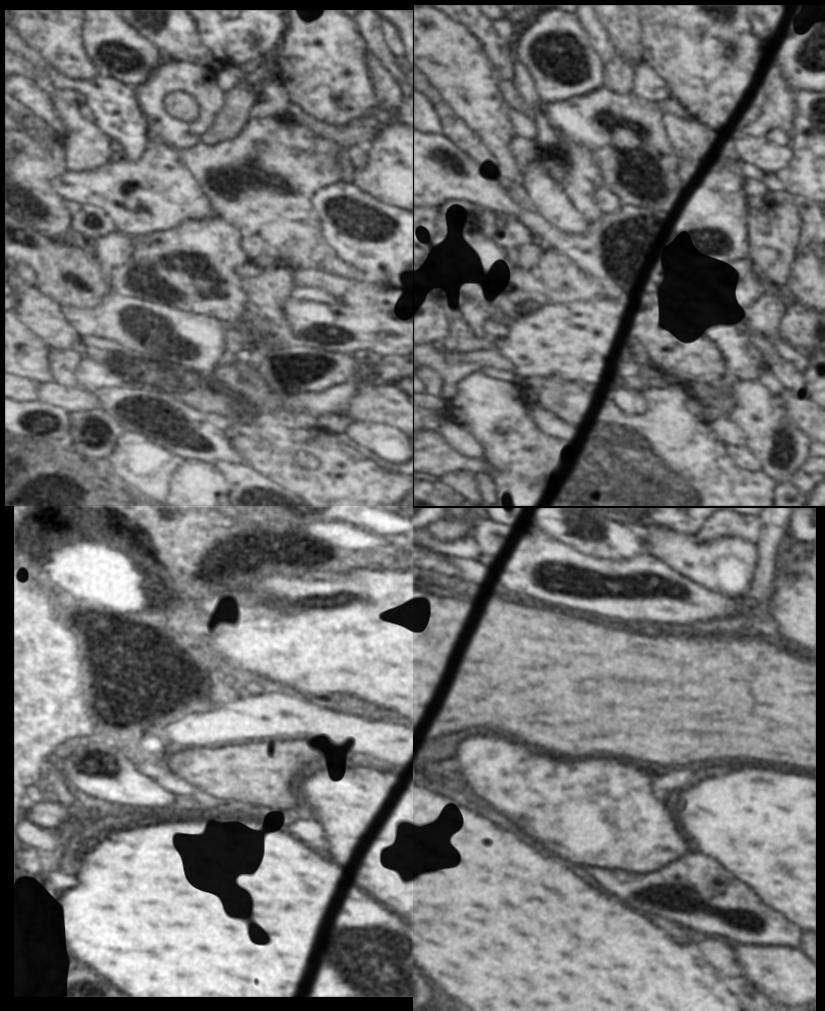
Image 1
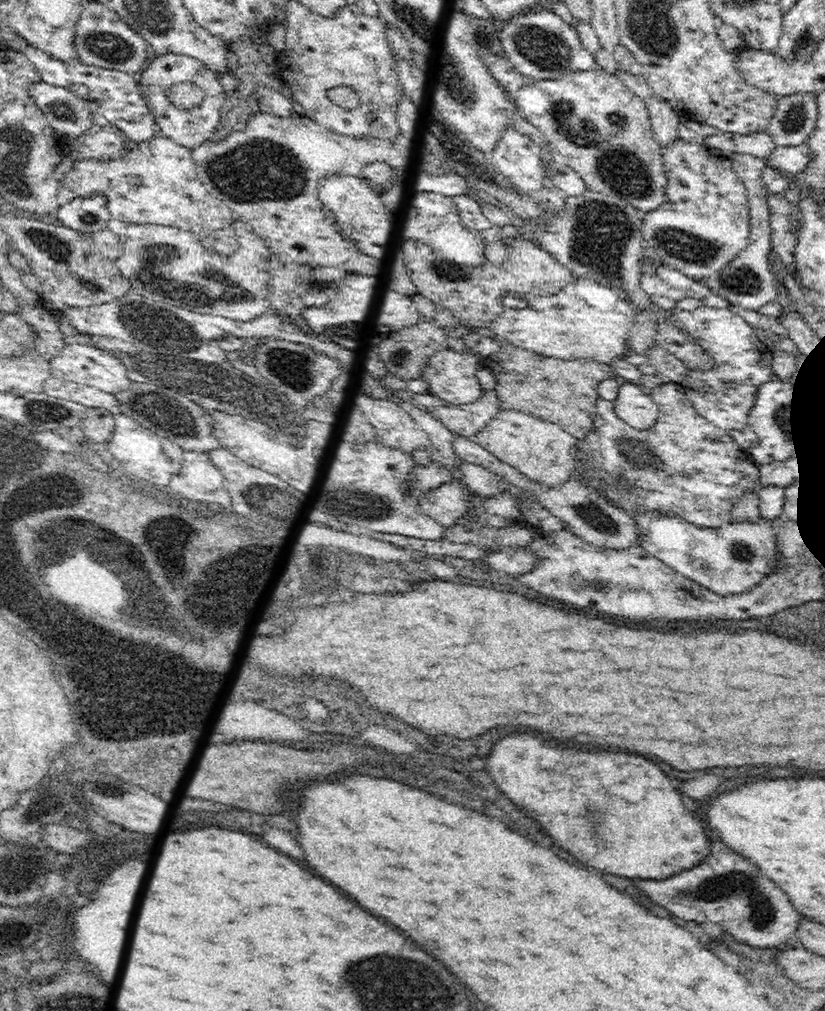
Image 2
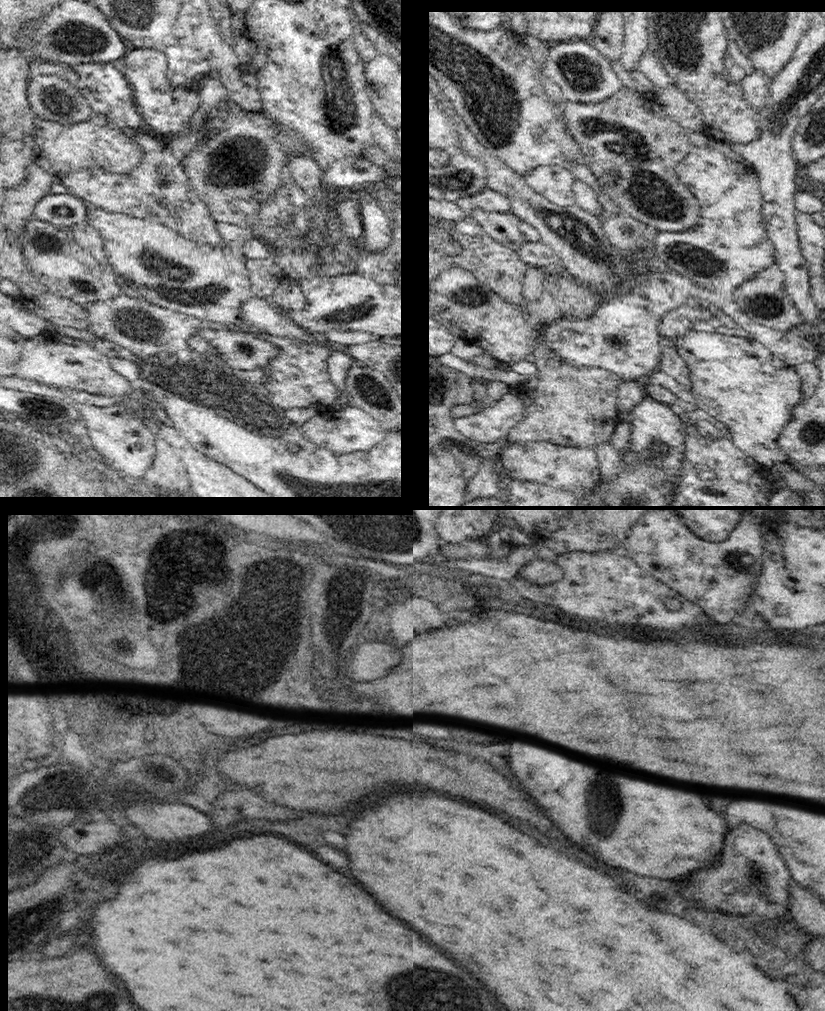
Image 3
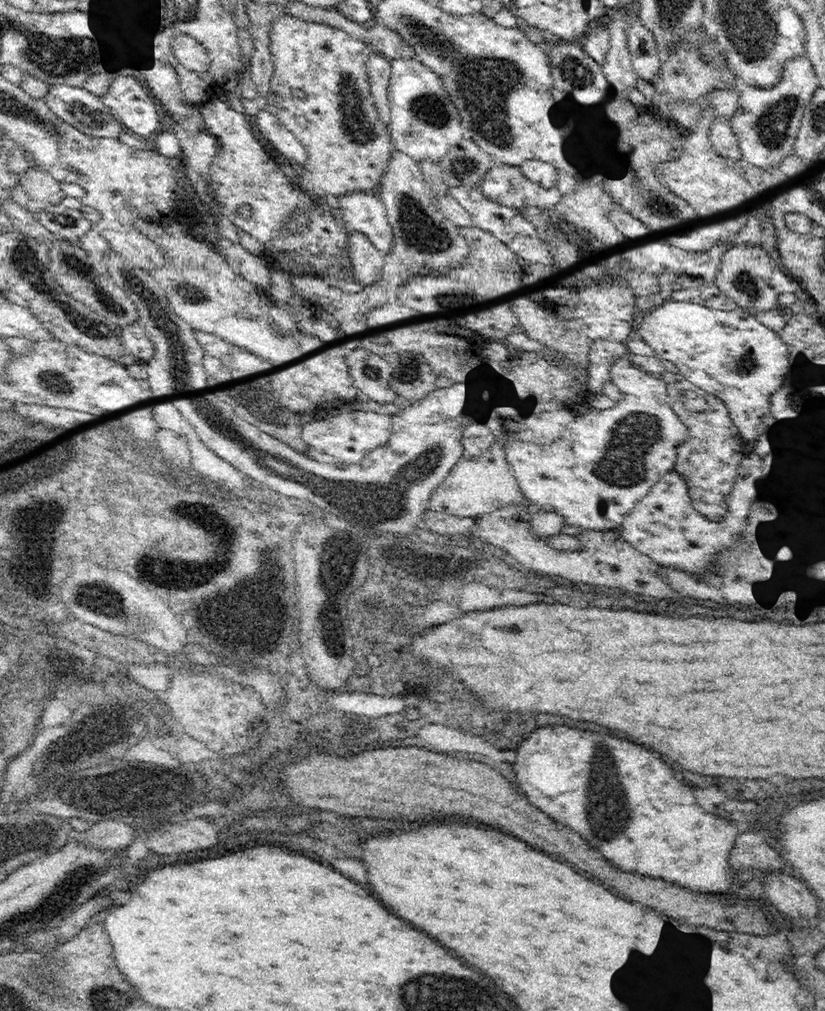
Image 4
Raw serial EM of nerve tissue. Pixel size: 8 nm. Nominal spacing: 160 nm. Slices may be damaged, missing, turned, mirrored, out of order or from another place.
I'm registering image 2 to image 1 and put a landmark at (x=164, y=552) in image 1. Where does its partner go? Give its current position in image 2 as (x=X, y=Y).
(x=160, y=569)

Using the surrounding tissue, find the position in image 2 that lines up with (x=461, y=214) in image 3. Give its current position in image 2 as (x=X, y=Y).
(x=424, y=190)

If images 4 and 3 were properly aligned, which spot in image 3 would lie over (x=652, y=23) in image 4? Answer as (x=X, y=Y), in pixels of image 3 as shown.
(x=664, y=27)

